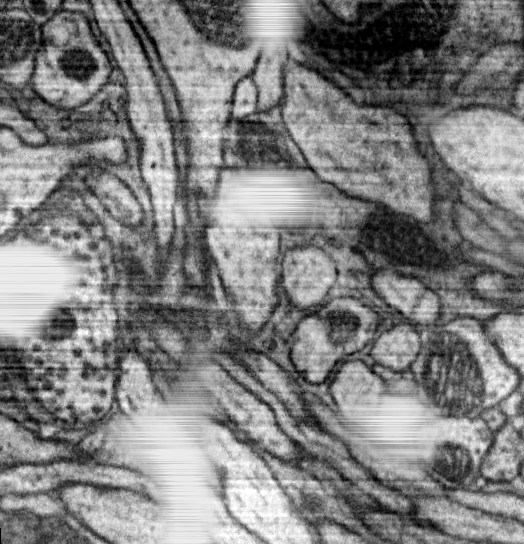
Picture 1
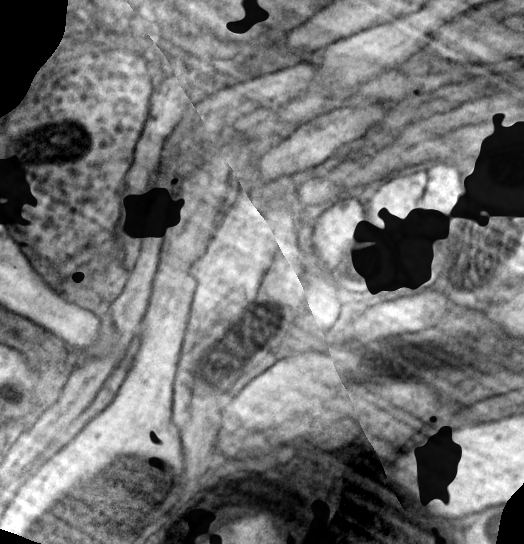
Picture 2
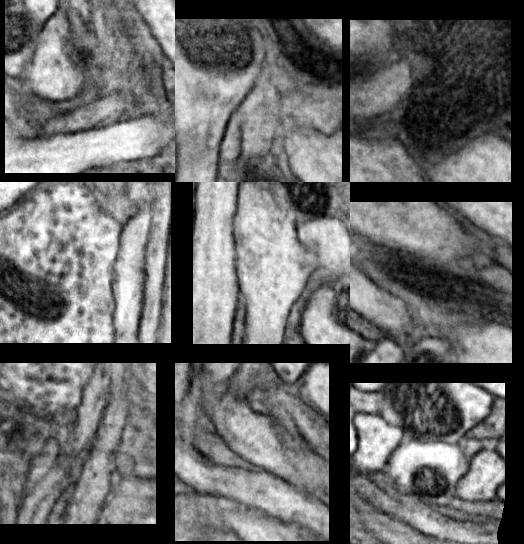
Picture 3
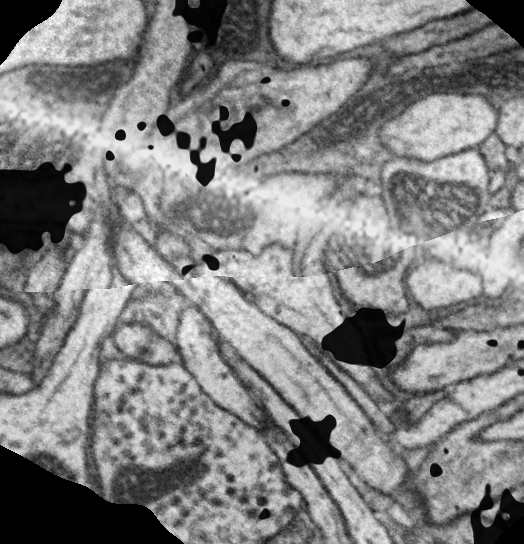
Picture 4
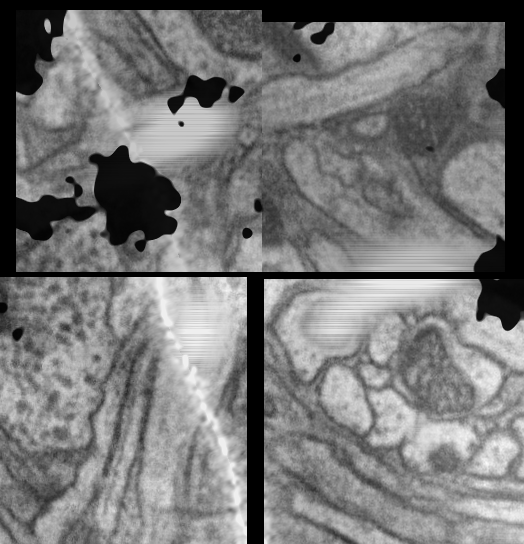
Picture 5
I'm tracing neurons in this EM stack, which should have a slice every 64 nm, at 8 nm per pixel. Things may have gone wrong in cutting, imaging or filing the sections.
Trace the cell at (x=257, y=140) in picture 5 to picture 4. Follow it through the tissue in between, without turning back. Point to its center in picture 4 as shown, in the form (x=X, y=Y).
(x=133, y=211)

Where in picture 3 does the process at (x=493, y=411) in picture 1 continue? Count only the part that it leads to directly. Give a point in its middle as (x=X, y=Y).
(x=469, y=444)

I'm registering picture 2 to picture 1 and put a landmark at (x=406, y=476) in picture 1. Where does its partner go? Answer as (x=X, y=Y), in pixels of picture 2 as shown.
(x=472, y=141)

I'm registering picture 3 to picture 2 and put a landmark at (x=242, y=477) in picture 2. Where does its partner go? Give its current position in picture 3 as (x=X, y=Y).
(x=315, y=78)

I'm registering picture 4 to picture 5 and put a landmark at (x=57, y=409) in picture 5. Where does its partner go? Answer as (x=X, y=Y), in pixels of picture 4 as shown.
(x=256, y=500)

